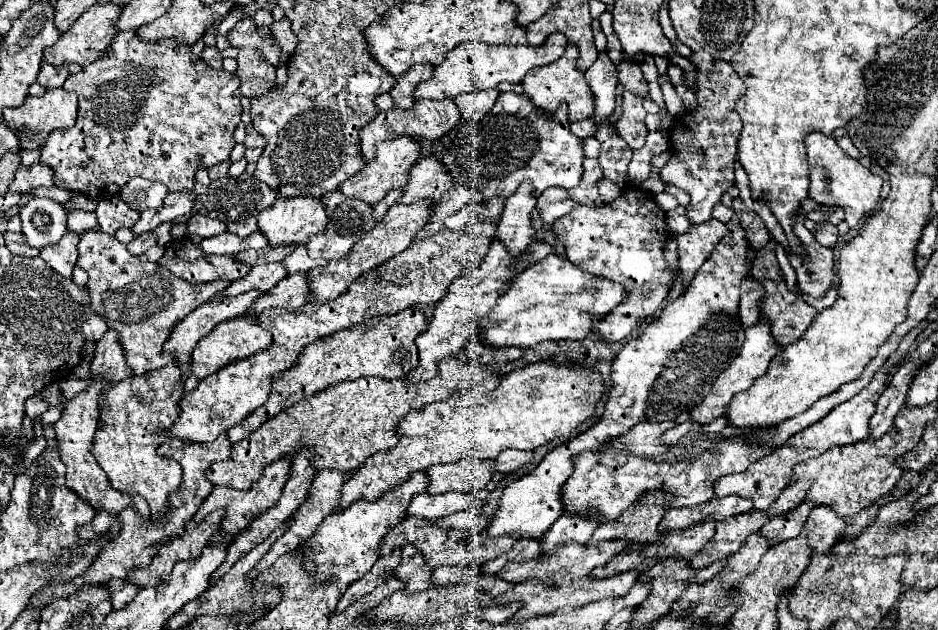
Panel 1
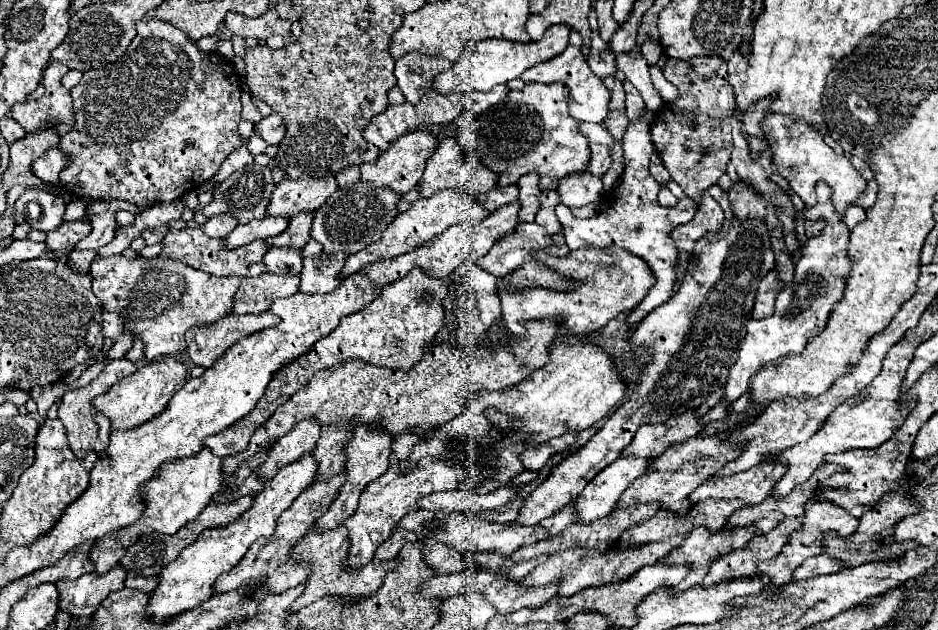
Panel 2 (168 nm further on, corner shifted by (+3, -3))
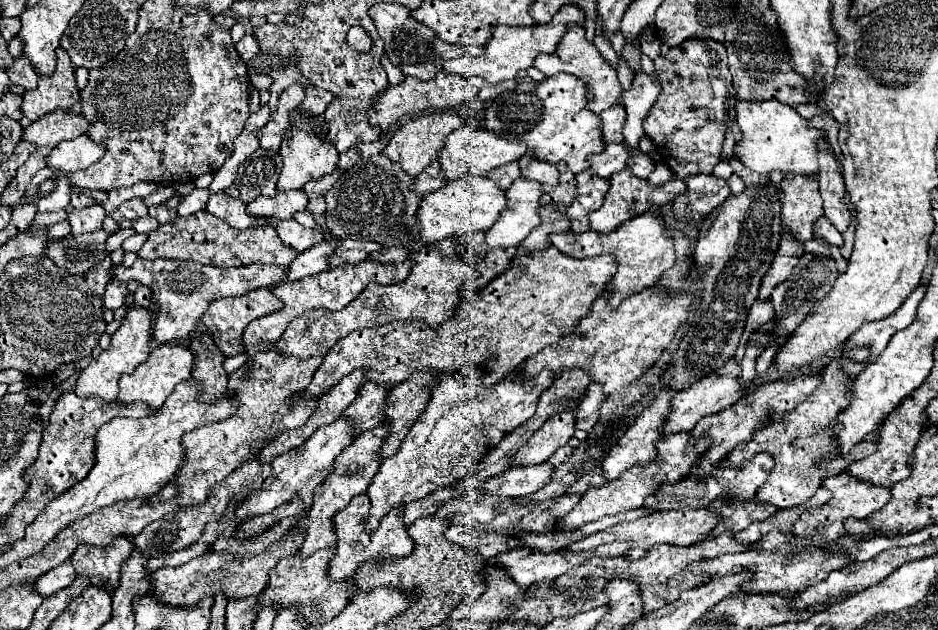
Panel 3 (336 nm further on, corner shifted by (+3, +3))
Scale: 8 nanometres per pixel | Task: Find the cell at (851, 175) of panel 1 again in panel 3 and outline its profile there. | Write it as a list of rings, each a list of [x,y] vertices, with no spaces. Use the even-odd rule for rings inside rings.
[[[736,101],[736,123],[740,127],[740,141],[734,145],[734,157],[756,173],[818,173],[818,139],[820,129],[808,127],[808,121],[796,113],[794,107],[778,101]]]

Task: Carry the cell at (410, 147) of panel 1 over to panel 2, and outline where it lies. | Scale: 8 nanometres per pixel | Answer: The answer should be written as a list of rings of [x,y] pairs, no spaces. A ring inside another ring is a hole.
[[[428,131],[404,133],[374,163],[360,165],[360,179],[366,181],[366,183],[372,183],[378,189],[388,187],[398,195],[404,195],[420,181],[424,165],[426,165],[426,159],[436,151],[436,145],[438,145],[436,137],[432,133],[428,133]]]

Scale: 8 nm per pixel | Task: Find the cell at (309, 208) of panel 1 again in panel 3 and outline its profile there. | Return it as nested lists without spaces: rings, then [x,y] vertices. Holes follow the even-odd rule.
[[[310,115],[304,123],[294,123],[290,119],[288,135],[284,137],[282,147],[280,147],[280,155],[282,155],[282,161],[284,161],[284,167],[282,167],[282,173],[280,173],[280,179],[278,179],[278,189],[280,191],[302,189],[306,181],[328,175],[338,167],[338,151],[336,151],[334,143],[330,143],[328,139],[324,139],[316,131],[320,127],[324,127],[322,115]]]

